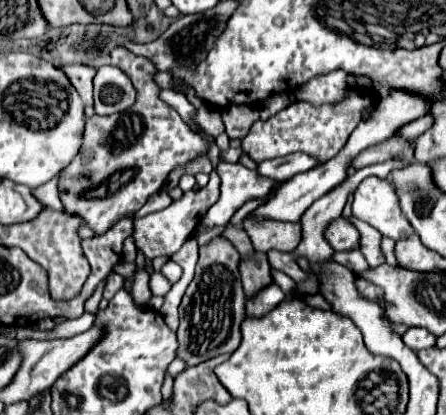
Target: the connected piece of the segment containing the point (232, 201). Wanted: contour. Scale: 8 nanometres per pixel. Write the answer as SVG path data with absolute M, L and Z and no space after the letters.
M219 163L217 175L221 177L221 197L219 201L209 209L201 225L197 227L195 235L201 235L203 231L219 225L227 225L231 215L249 199L255 197L267 197L273 187L277 185L271 177L261 177L257 171L247 169L241 163Z

